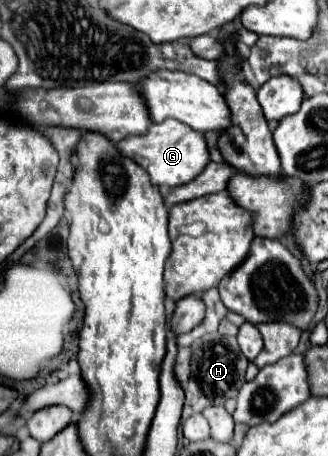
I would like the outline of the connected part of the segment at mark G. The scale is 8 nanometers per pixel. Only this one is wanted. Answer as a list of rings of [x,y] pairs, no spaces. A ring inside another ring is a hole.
[[[166,119],[164,123],[152,125],[152,127],[148,127],[148,131],[144,135],[134,135],[132,139],[122,139],[116,145],[116,149],[120,151],[120,155],[130,157],[142,169],[146,169],[152,185],[156,185],[156,187],[186,185],[194,177],[198,177],[210,161],[204,135],[176,119]]]

